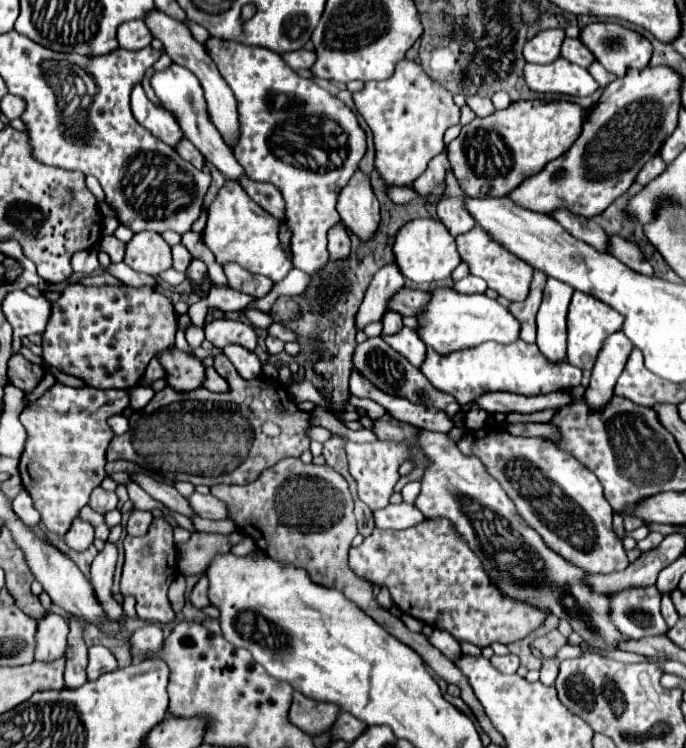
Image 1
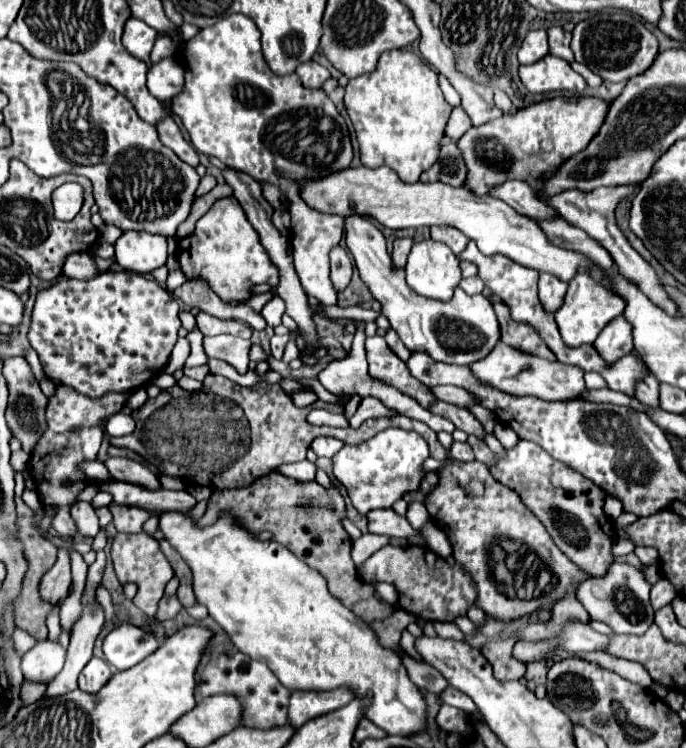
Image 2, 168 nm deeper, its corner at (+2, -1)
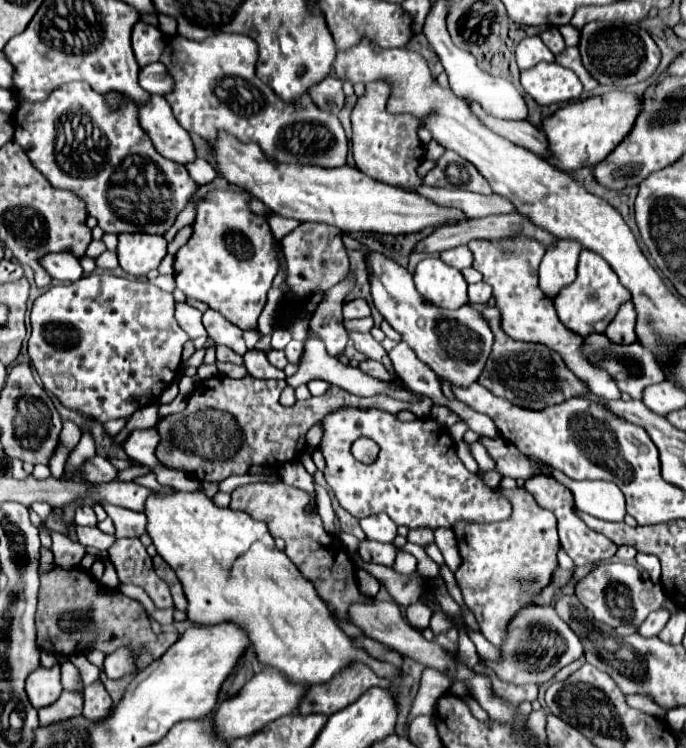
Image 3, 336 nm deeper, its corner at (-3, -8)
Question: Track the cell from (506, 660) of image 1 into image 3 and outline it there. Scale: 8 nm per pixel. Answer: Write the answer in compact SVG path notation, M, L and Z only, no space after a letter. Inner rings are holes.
M489 675L489 679L491 679L491 689L493 689L493 693L495 693L497 697L501 697L501 699L513 703L513 705L519 705L519 703L523 703L523 701L535 701L537 695L539 695L539 691L537 691L537 687L535 687L533 683L529 683L527 687L515 687L515 685L511 685L511 683L499 681L497 675Z

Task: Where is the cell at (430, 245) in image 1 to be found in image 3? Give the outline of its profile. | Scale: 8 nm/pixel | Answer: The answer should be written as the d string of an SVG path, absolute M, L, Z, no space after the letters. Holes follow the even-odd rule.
M423 259L413 275L421 297L443 309L459 309L467 303L467 283L455 267L443 265L441 259Z

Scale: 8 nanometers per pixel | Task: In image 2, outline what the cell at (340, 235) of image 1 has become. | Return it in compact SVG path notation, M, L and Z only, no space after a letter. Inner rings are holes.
M334 246L330 250L330 264L332 264L332 284L336 290L344 290L352 278L352 260L342 246Z

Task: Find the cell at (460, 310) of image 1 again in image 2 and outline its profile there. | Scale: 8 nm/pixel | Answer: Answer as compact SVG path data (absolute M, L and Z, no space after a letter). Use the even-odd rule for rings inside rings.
M350 214L344 224L346 246L354 256L360 278L370 288L372 296L382 304L382 314L388 316L390 326L398 332L408 350L426 352L438 362L466 366L474 360L480 360L496 346L500 340L500 322L488 298L482 294L468 296L462 288L456 288L448 302L420 296L408 286L404 270L392 270L392 260L386 252L386 238L374 220L368 220L360 214Z

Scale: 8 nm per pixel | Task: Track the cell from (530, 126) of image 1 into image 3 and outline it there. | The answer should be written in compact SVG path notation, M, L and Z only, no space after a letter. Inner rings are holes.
M607 91L599 97L587 97L577 103L569 103L559 109L555 115L543 121L543 133L547 135L551 153L555 159L549 159L561 171L575 171L581 167L593 167L603 161L635 125L637 115L641 113L643 97L625 91Z

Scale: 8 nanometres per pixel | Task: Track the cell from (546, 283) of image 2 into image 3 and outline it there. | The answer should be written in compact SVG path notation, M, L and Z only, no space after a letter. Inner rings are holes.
M557 239L547 247L539 267L539 287L555 297L567 283L573 283L581 245L577 239Z

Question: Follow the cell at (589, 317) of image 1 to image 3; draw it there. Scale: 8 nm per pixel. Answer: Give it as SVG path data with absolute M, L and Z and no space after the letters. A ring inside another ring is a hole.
M583 249L579 255L577 279L571 285L563 287L563 291L559 291L553 303L561 323L583 337L583 335L591 335L591 331L605 331L605 327L615 317L619 305L625 303L627 299L631 299L629 291L623 289L615 271L611 271L605 259L601 259L597 253L589 249Z

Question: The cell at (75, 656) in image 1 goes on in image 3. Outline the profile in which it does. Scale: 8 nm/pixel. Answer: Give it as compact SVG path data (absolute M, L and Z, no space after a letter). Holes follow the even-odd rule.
M63 691L61 697L51 707L39 709L39 725L49 727L55 723L63 723L67 719L73 719L73 717L79 717L81 707L83 707L83 697L79 693Z

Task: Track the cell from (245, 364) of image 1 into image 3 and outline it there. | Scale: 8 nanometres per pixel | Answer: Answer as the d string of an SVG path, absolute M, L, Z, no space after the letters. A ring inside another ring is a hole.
M217 347L217 361L243 365L243 357L241 357L241 355L235 355L235 351L231 351L231 349L227 349L227 347Z

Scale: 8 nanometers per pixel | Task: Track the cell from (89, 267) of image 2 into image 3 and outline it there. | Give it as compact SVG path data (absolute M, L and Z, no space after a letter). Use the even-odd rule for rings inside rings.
M51 253L39 259L39 265L51 275L55 281L77 281L83 275L79 259L71 253Z

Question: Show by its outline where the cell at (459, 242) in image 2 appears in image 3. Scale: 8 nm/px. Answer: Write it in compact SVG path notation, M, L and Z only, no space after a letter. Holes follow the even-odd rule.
M461 245L461 247L455 247L451 251L443 251L441 253L441 261L461 271L461 269L473 265L473 255L471 255L471 251L469 251L467 245Z

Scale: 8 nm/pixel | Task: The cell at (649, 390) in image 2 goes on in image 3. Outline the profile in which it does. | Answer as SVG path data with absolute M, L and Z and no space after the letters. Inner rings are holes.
M591 333L583 339L583 347L581 347L583 357L593 363L599 369L605 369L613 381L617 383L621 393L629 393L633 399L641 399L641 393L647 385L651 383L659 383L665 379L661 367L657 365L655 357L641 345L641 343L631 343L631 345L623 345L623 343L611 343L605 335L601 333Z

